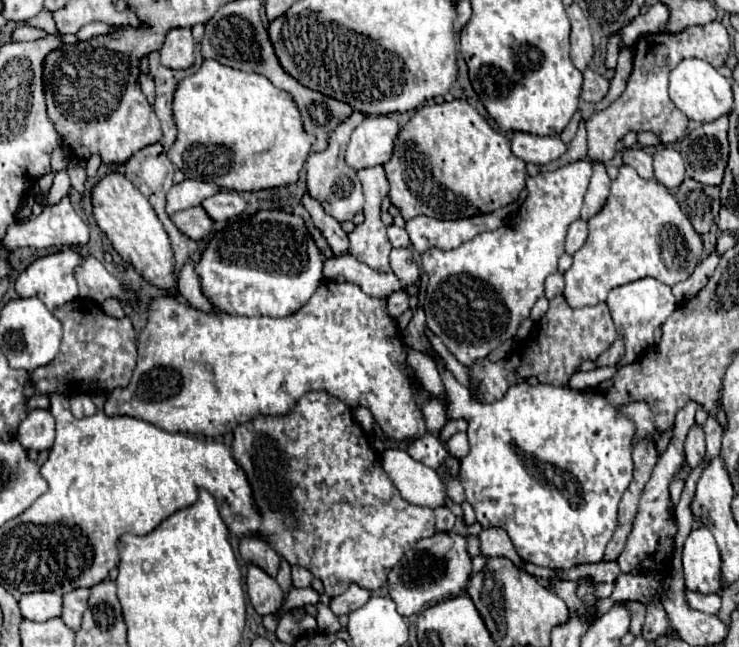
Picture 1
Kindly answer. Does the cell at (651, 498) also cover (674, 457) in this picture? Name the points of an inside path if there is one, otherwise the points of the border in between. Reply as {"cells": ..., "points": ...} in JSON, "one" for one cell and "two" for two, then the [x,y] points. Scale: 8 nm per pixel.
{"cells":"one","points":[[660,476]]}

